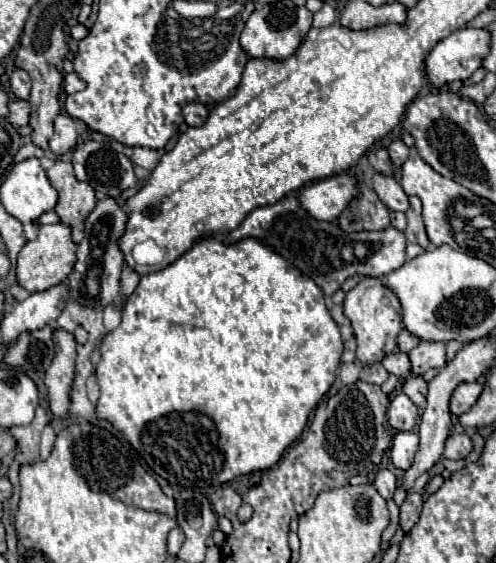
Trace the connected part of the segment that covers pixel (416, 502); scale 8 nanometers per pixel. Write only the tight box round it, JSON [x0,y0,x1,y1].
[400,493,422,533]

